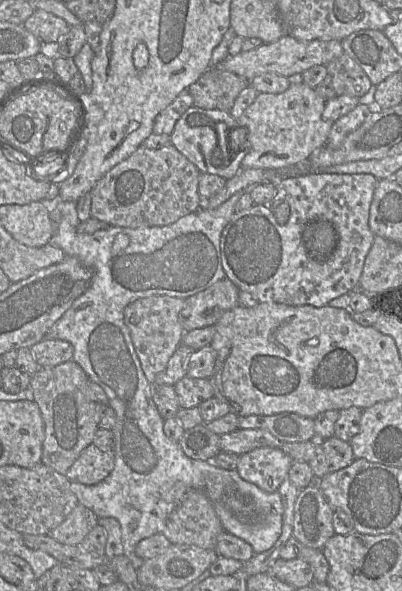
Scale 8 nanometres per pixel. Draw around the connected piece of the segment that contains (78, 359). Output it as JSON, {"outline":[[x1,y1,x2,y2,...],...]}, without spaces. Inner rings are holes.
{"outline":[[250,188,236,192,215,209,199,209,170,225,138,228,109,226,92,234,77,231,80,223,77,202,53,199,48,204,48,211,54,223,54,234,50,243,60,247,66,256,77,258,82,265,92,270,93,277,88,288,74,300,44,338,60,339,71,343,73,360,81,366,91,381,103,388,108,397,108,404,116,413,116,422,111,429,114,435,113,470,97,484,85,485,71,482,70,486,78,503,92,510,98,519,112,517,119,522,124,555,132,562,135,569,143,561,135,553,137,544,144,538,162,533,168,516,190,490,204,492,212,501,224,531,250,544,255,554,268,551,280,537,283,504,278,491,267,493,242,479,237,470,224,470,212,461,192,459,183,452,178,442,166,436,163,428,164,419,152,397,152,383,148,381,142,370,130,331,124,322,125,307,136,299,152,295,187,299,226,278,221,263,220,238,224,227,235,213,236,203,245,193,250,193]]}

